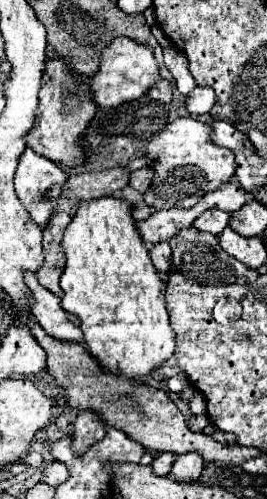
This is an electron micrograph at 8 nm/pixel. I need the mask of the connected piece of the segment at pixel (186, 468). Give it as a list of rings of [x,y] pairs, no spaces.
[[[186,452],[178,454],[170,472],[170,478],[176,482],[194,482],[200,478],[204,468],[204,460],[200,452]]]

